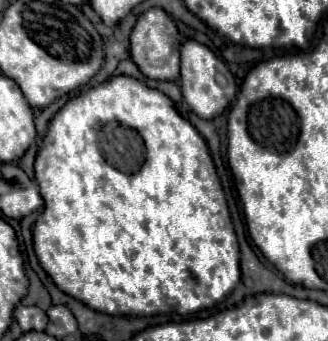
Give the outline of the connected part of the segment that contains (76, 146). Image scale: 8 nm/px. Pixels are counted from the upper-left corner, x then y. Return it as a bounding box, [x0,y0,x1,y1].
[33,77,241,317]

